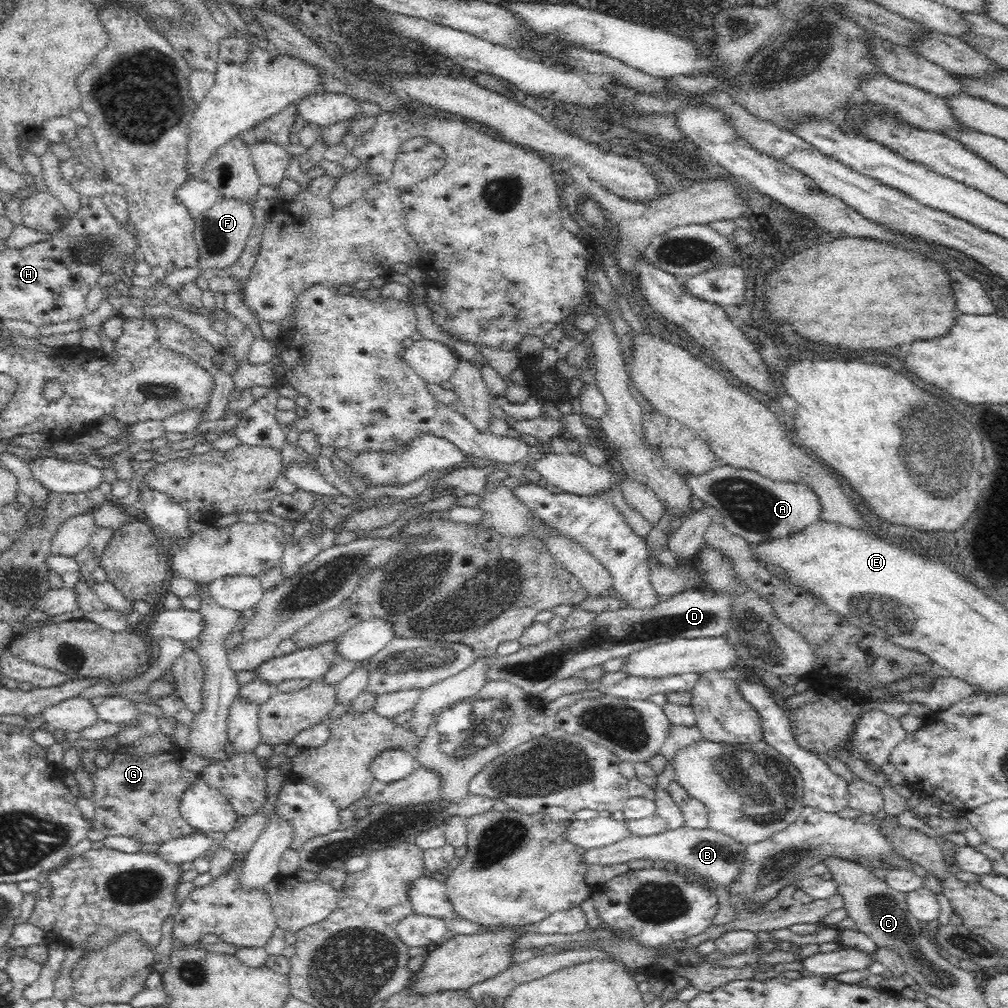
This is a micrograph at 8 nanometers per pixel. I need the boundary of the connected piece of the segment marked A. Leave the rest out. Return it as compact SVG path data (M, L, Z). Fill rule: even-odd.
M727 464L717 466L704 474L682 473L691 494L712 506L717 519L725 529L749 542L764 542L774 538L788 538L802 532L819 518L818 497L808 485L796 482L776 482L760 476L753 470L734 468Z

